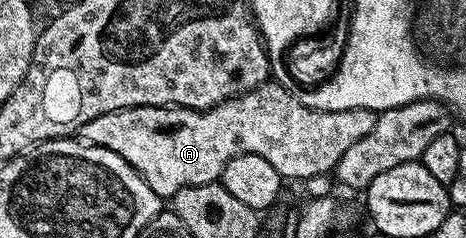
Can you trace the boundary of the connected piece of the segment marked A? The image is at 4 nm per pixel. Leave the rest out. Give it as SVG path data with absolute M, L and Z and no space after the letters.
M266 82L255 90L204 110L139 106L115 110L111 114L99 114L99 118L91 118L91 122L82 126L79 136L87 144L119 154L119 158L126 160L145 179L147 186L155 190L157 196L171 198L187 186L220 181L227 162L231 162L231 158L239 154L259 154L259 158L267 158L267 162L271 162L271 166L275 166L275 170L279 170L279 174L286 181L309 180L312 176L323 175L324 172L332 173L339 158L347 154L347 149L355 146L359 138L371 134L371 126L375 126L376 121L377 113L366 108L348 108L342 112L324 112L308 108L281 84Z

